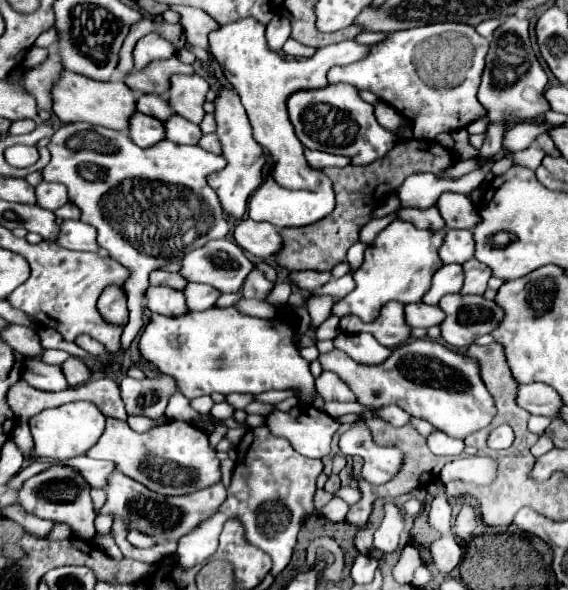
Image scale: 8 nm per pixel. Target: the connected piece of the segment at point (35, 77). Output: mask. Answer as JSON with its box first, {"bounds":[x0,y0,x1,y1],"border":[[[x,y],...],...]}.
{"bounds":[22,59,63,112],"border":[[[49,59],[34,69],[29,69],[23,74],[22,85],[34,98],[38,108],[52,112],[52,102],[48,96],[48,88],[58,79],[58,74],[63,70],[60,61]]]}

